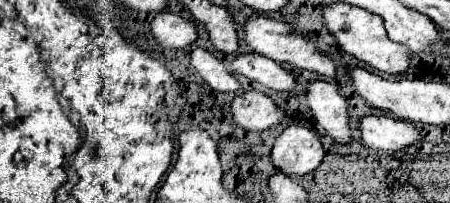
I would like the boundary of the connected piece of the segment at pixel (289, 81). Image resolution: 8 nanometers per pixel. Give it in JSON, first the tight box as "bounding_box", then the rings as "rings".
{"bounding_box":[231,52,295,92],"rings":[[[251,52],[251,54],[239,54],[231,60],[231,68],[235,74],[245,76],[261,86],[267,86],[271,90],[289,92],[295,88],[295,74],[281,68],[277,62]]]}

